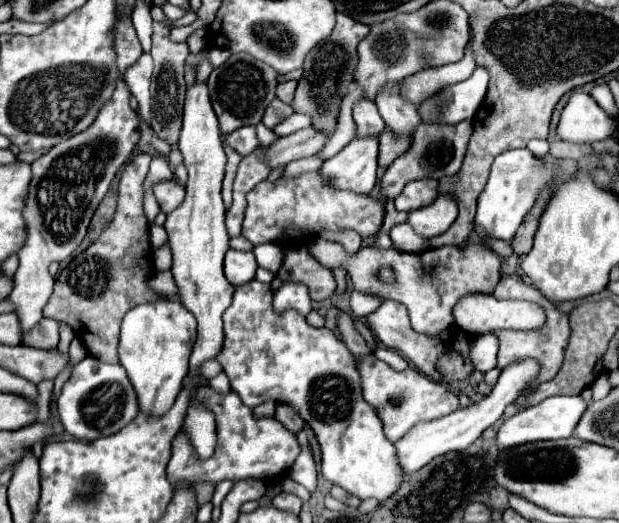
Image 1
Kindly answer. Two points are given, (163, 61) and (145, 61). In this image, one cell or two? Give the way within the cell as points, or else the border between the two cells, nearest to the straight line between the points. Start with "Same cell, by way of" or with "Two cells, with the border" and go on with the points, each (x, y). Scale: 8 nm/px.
Two cells, with the border (149, 123), (151, 121), (151, 97), (149, 95), (149, 87), (151, 87), (151, 79), (153, 76), (154, 67), (153, 58), (150, 53)

